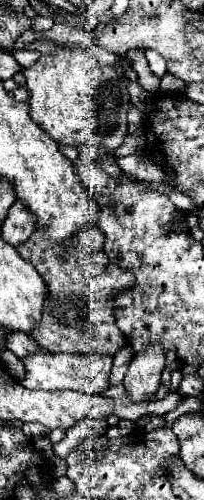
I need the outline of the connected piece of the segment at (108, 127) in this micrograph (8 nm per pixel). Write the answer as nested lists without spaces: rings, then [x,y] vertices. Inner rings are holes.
[[[63,47],[53,55],[41,55],[23,75],[31,93],[29,115],[59,145],[79,147],[83,143],[95,143],[111,153],[121,147],[127,135],[129,93],[113,67],[101,65],[87,49]]]

